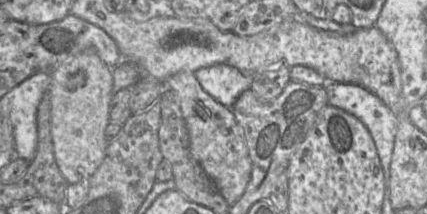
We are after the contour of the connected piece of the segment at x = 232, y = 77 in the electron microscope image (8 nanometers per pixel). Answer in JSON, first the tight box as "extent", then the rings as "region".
{"extent":[194,64,253,109],"region":[[[226,64],[200,68],[194,74],[205,92],[230,109],[238,97],[251,88],[253,80],[253,75],[244,75]]]}

